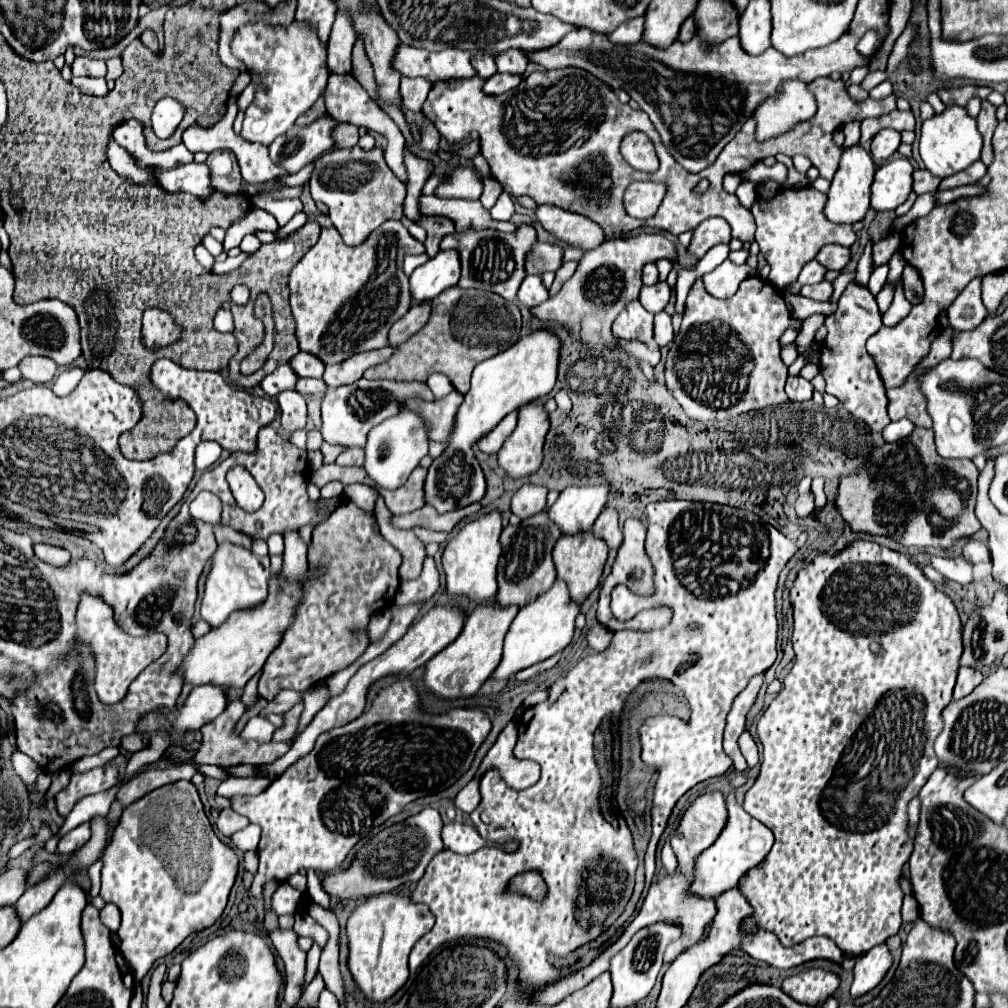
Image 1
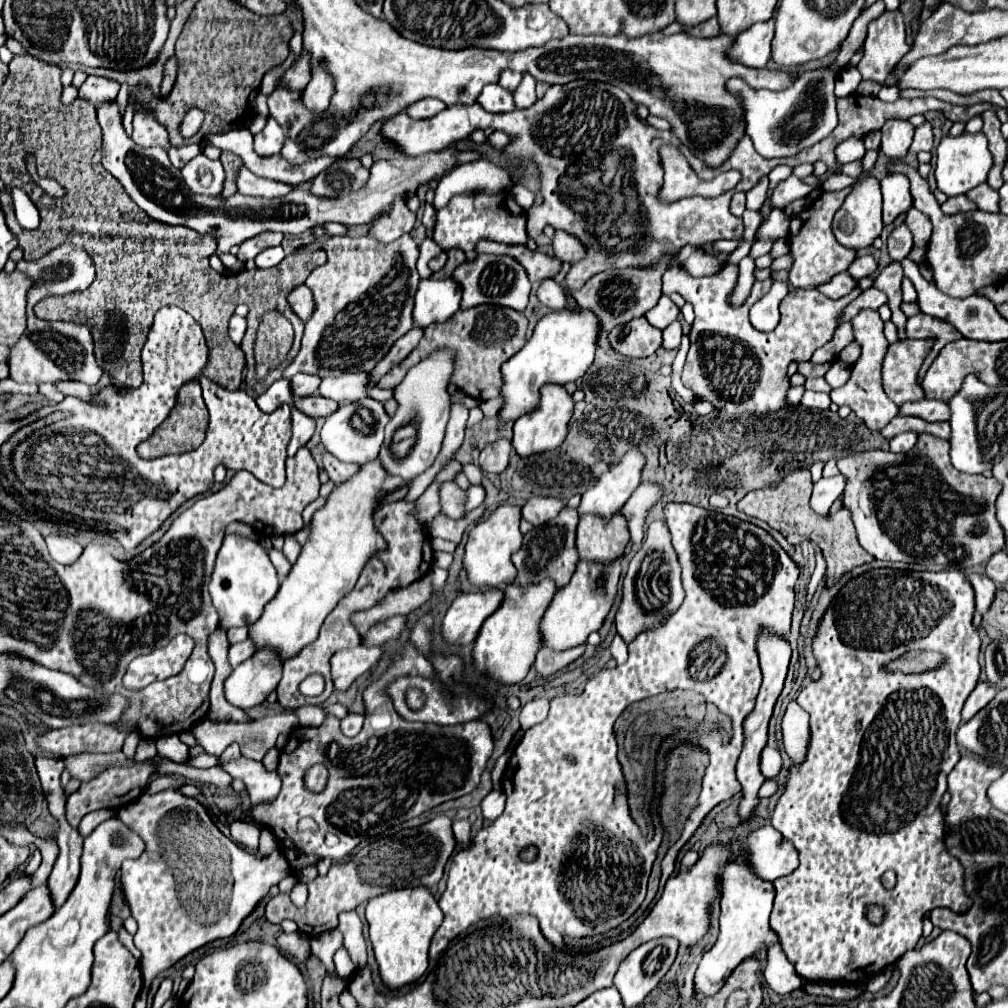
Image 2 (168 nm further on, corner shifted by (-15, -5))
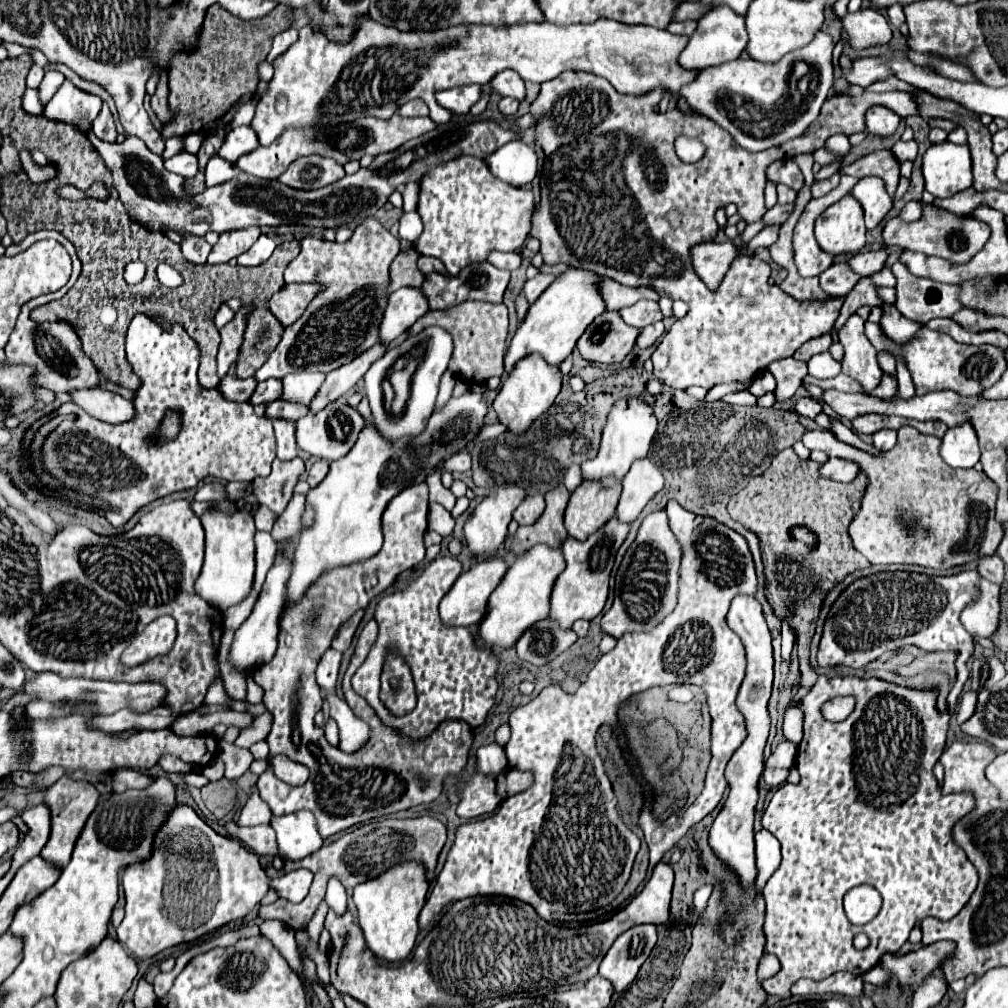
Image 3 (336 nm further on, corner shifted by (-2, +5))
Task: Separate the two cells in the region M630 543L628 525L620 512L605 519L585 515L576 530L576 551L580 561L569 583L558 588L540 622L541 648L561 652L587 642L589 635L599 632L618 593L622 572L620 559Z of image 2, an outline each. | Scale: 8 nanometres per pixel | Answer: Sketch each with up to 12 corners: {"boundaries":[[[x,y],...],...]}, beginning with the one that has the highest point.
{"boundaries":[[[579,518],[581,561],[611,564],[622,558],[628,525],[608,519]],[[620,560],[578,561],[540,622],[561,652],[599,632],[618,593]]]}

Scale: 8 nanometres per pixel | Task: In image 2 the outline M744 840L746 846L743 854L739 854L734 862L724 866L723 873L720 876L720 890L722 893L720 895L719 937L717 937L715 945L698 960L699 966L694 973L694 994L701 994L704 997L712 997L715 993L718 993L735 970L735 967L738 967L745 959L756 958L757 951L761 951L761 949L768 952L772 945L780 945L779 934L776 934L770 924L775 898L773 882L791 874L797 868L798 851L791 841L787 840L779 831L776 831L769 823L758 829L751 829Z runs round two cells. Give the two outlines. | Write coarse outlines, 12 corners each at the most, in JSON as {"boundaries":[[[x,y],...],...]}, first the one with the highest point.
{"boundaries":[[[769,823],[736,860],[774,882],[797,868],[795,846]],[[737,860],[720,876],[720,933],[698,960],[712,997],[745,959],[780,945],[773,882]]]}

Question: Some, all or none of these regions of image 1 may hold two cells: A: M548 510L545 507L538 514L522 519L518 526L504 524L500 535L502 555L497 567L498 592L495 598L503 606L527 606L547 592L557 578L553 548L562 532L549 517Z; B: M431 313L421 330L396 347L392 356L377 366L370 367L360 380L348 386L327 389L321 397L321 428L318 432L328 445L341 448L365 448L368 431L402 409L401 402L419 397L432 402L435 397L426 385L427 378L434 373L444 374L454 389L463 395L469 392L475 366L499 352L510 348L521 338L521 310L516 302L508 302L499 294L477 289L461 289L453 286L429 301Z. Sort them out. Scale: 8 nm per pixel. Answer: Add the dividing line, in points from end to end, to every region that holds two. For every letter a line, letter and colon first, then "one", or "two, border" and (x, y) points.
A: one
B: two, border (363, 377), (409, 382), (417, 380), (425, 383)

